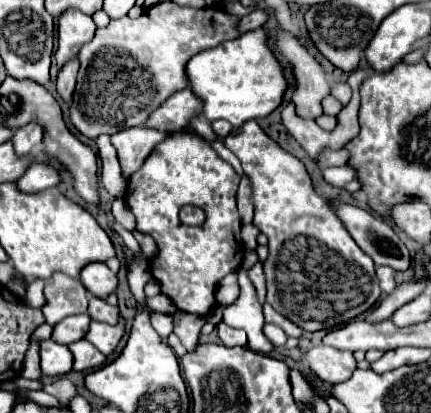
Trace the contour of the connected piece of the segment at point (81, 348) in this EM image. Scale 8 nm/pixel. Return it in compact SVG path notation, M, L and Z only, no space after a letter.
M77 340L69 344L69 350L73 352L73 372L93 370L105 364L105 356L87 340Z

